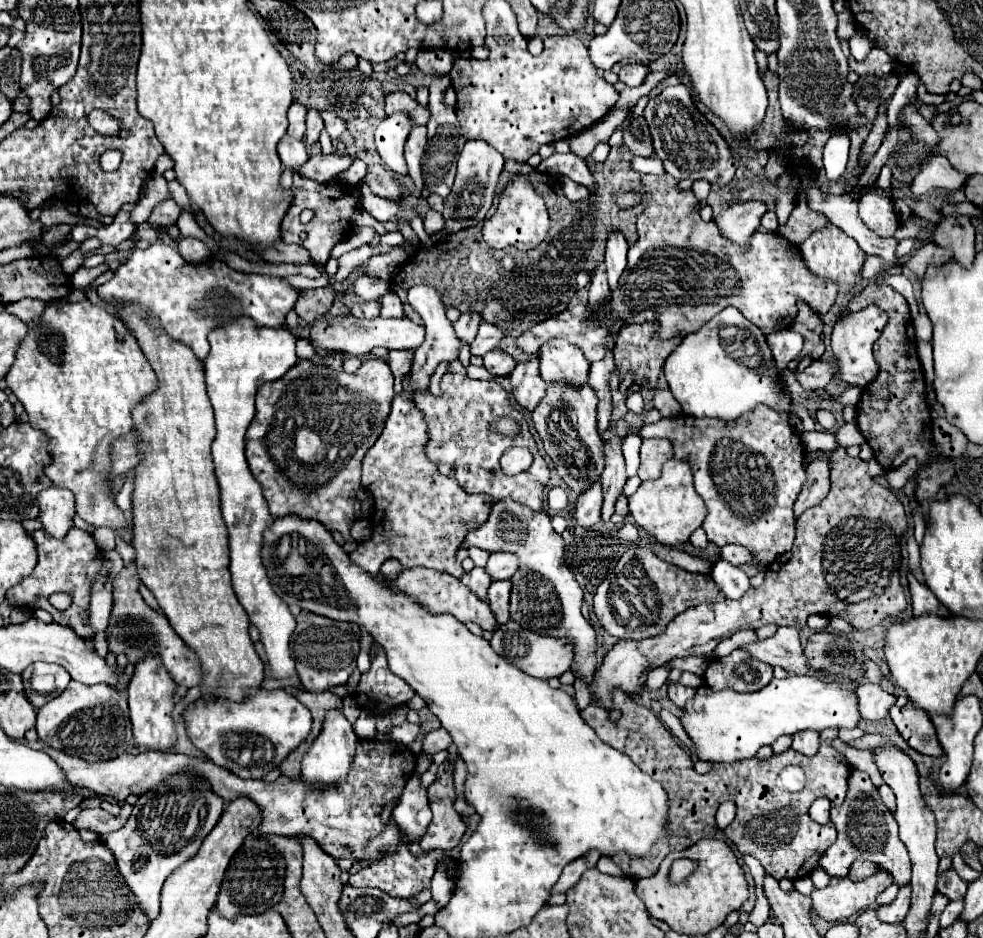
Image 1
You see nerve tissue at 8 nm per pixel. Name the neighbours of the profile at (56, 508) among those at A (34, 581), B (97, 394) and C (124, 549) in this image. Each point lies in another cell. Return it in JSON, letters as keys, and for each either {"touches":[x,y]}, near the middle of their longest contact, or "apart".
{"A":{"touches":[56,537]},"B":{"touches":[71,491]},"C":"apart"}

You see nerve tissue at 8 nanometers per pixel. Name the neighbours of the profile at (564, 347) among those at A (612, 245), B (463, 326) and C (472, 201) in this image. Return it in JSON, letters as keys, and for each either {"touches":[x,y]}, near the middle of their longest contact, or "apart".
{"A":"apart","B":"apart","C":"apart"}

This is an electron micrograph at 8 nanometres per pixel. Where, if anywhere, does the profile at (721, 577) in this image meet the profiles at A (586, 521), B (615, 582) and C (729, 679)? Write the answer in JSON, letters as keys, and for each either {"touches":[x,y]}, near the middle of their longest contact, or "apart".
{"A":"apart","B":{"touches":[717,585]},"C":"apart"}

